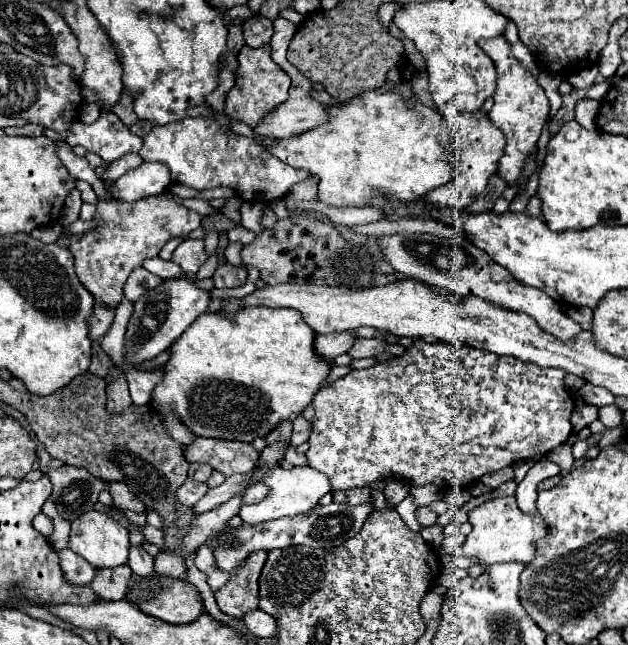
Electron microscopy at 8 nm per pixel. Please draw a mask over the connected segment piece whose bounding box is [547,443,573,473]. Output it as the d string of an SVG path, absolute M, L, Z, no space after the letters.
M569 443L559 445L559 449L553 449L547 457L549 457L553 463L557 463L565 473L573 467L573 453L571 453L571 445L569 445Z

